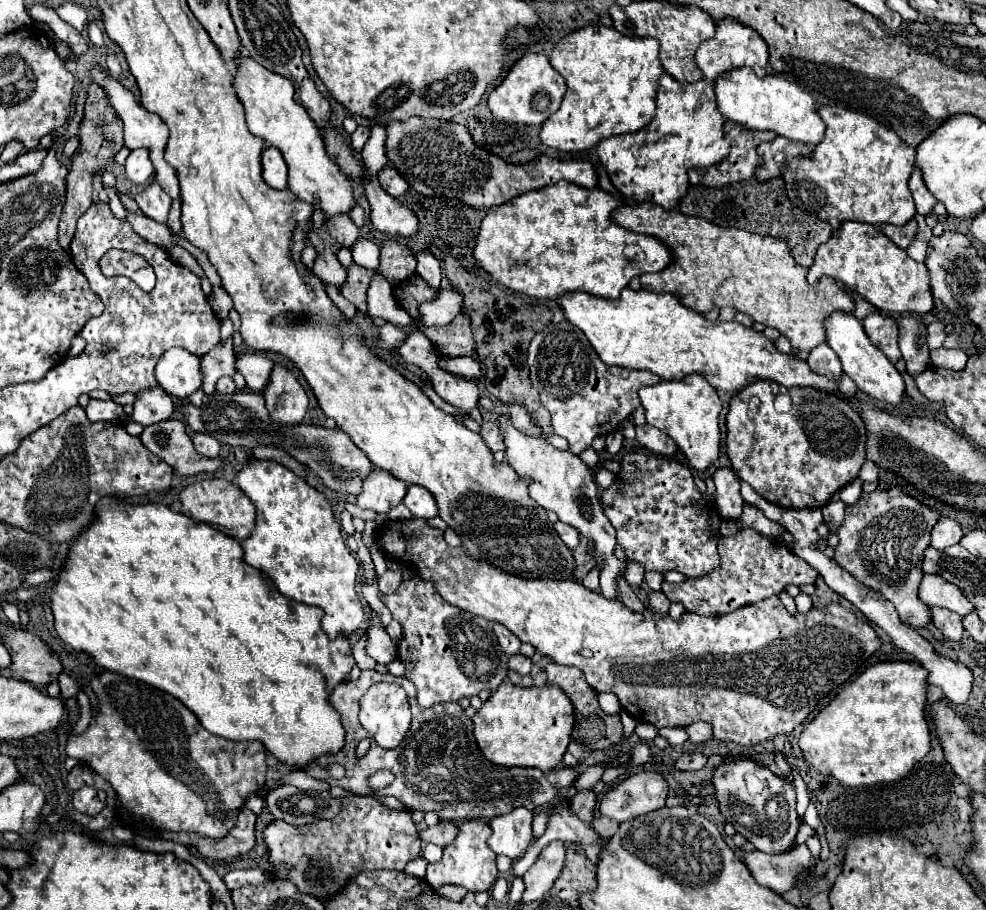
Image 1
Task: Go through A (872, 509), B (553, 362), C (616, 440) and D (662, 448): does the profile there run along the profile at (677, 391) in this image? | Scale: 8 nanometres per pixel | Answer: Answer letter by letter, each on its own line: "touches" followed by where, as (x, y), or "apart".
A: apart
B: touches (645, 386)
C: apart
D: touches (665, 433)

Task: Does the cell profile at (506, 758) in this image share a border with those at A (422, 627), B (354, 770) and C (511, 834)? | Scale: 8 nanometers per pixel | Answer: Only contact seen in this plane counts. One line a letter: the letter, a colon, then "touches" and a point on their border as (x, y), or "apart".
A: touches (499, 685)
B: touches (502, 765)
C: apart

